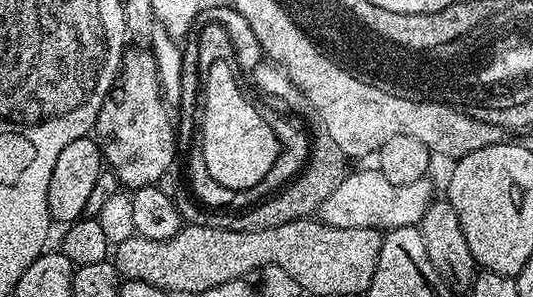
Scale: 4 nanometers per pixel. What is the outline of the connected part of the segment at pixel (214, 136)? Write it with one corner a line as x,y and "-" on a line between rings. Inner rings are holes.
228,60
211,61
203,73
203,112
199,117
199,143
203,147
203,159
207,159
207,171
221,184
222,190
236,191
247,189
253,191
267,171
275,164
280,144
269,126
264,112
257,110
245,98
241,85
237,82
238,70

